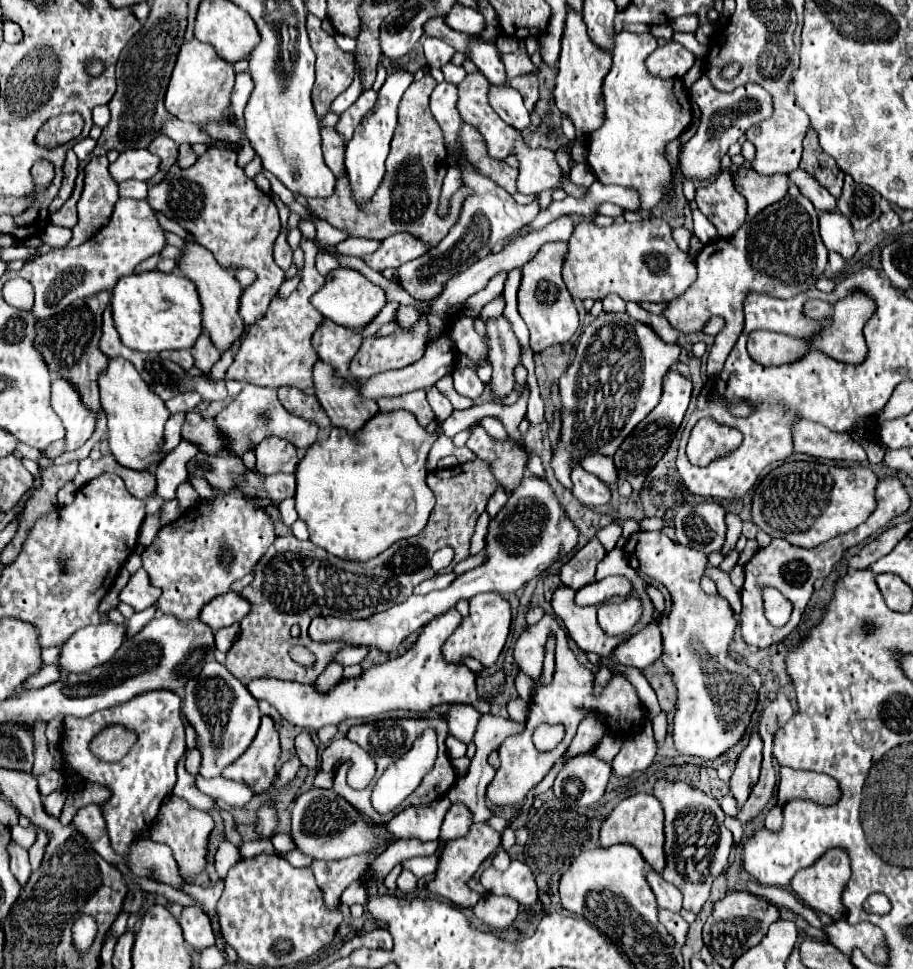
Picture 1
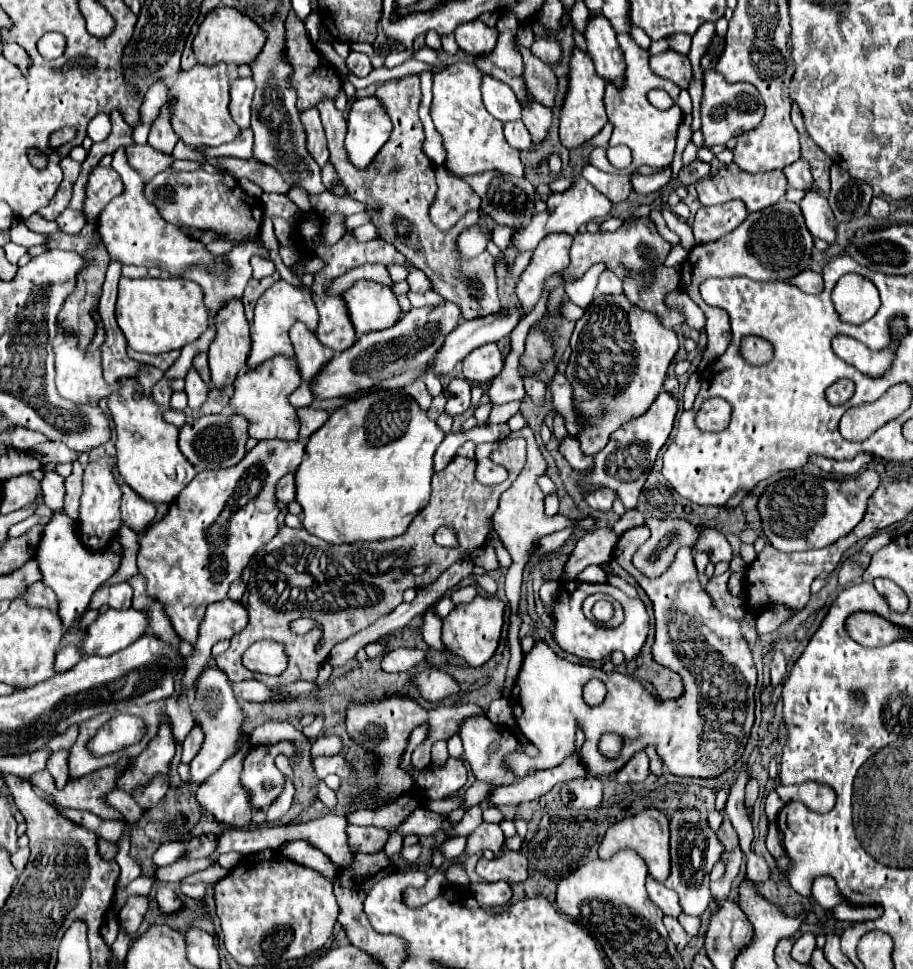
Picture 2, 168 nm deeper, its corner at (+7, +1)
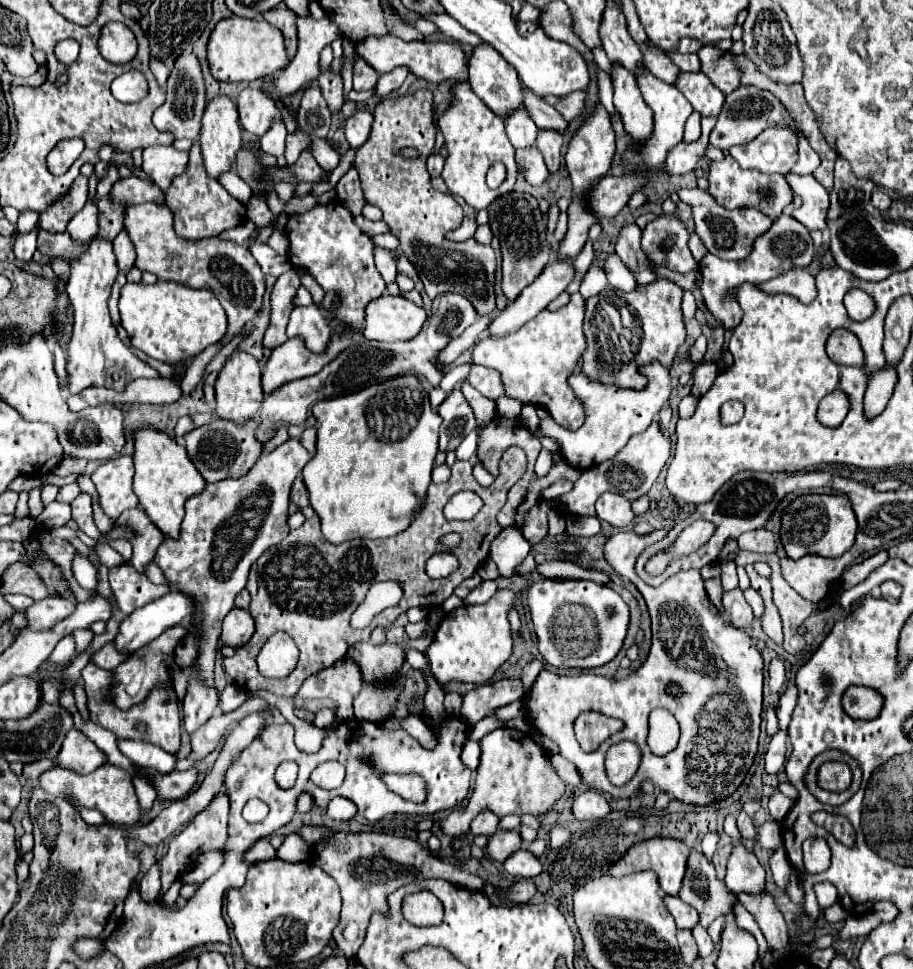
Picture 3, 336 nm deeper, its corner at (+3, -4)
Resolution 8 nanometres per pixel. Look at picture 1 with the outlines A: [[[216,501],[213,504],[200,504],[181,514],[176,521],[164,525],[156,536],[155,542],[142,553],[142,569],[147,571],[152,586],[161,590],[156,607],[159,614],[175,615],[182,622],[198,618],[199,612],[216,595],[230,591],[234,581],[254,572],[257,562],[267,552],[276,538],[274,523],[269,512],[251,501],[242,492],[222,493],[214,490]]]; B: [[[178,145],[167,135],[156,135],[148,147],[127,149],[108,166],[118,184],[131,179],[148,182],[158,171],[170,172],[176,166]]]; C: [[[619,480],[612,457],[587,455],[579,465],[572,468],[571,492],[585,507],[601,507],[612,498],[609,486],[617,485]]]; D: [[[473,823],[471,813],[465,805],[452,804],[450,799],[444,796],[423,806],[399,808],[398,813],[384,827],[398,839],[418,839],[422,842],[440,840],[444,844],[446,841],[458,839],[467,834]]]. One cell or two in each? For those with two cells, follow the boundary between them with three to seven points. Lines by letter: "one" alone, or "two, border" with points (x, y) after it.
A: one
B: two, border (146, 149), (159, 159), (158, 168), (160, 170)
C: two, border (579, 465), (597, 476), (608, 486)
D: two, border (452, 804), (443, 815), (438, 839)

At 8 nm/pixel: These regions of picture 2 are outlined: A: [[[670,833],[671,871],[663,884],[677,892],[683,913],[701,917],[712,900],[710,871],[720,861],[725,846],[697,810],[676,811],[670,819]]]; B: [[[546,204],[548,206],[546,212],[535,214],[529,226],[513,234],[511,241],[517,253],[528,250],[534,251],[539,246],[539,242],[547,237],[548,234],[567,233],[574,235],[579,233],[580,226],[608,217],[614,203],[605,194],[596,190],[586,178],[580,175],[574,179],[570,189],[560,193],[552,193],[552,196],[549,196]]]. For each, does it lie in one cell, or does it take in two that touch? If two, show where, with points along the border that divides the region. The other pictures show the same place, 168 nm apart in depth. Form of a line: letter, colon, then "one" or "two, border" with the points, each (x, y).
A: one
B: one

